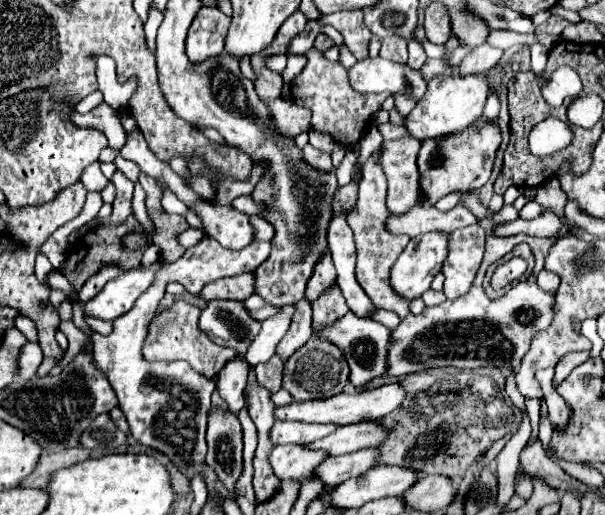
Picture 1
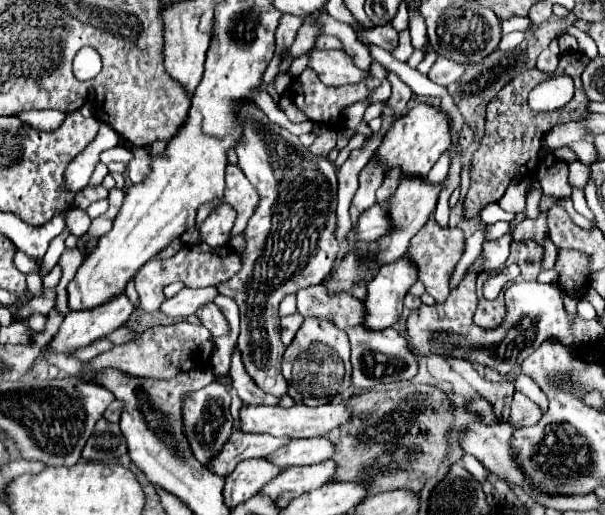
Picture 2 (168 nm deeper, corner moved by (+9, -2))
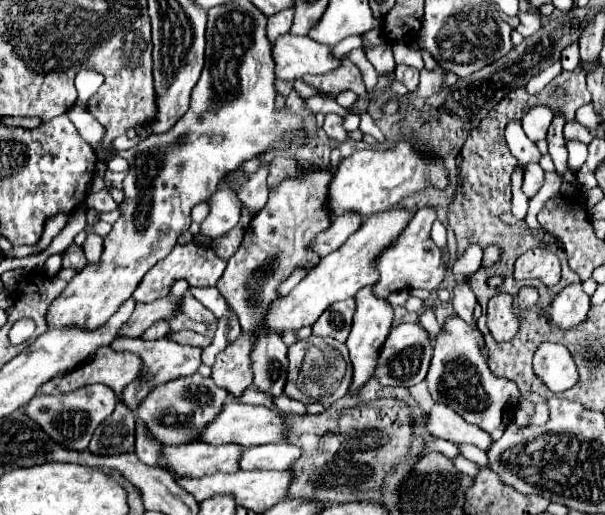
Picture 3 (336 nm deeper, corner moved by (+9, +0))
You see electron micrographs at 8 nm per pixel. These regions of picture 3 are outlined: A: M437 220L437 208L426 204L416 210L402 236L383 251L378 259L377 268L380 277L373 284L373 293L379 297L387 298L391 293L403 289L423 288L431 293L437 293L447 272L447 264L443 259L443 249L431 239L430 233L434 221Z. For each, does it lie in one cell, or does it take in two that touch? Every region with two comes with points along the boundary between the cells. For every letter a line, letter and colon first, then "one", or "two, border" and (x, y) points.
A: one

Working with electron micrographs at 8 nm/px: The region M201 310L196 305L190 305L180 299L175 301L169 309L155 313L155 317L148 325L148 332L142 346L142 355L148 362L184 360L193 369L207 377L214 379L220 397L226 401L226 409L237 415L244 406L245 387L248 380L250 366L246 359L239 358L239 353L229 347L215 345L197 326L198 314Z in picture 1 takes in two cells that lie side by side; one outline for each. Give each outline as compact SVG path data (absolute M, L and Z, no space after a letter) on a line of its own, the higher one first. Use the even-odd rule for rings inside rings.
M182 299L175 301L169 309L155 313L142 346L144 359L148 362L184 360L203 377L214 379L229 361L239 358L239 353L229 347L215 345L204 332L200 332L197 326L200 313L196 305L190 305Z
M236 358L229 361L225 368L221 369L214 378L216 388L220 392L220 397L226 401L226 409L237 415L244 406L245 387L248 380L250 366L246 359Z

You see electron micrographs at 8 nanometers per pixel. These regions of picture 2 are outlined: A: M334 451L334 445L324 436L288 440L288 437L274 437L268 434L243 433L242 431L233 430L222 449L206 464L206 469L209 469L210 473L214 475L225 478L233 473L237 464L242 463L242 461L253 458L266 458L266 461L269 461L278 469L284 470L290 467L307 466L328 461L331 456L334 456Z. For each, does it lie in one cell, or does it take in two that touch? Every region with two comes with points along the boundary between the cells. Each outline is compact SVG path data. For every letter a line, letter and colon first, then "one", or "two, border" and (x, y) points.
A: two, border (289, 440), (286, 444), (265, 457)

